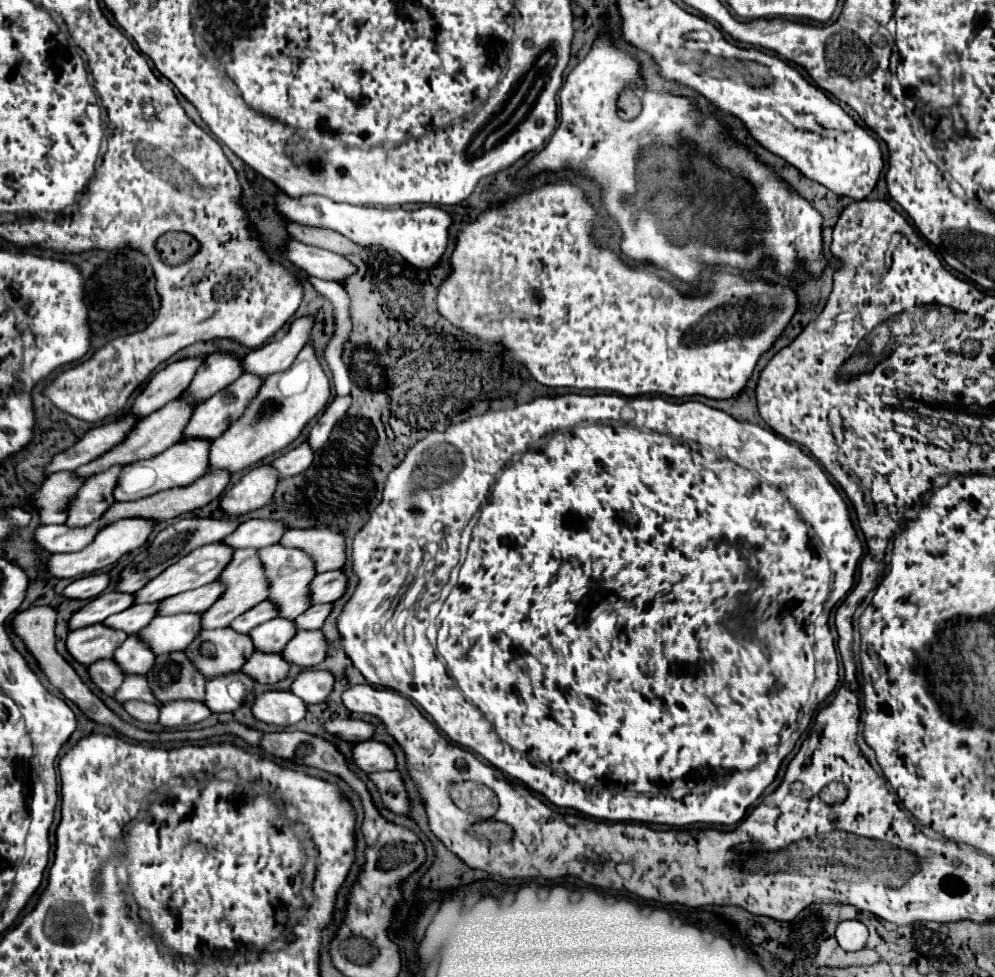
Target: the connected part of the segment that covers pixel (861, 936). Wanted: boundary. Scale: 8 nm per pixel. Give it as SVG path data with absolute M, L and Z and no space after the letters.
M842 921L836 927L836 939L844 951L860 951L868 941L868 927L862 921Z

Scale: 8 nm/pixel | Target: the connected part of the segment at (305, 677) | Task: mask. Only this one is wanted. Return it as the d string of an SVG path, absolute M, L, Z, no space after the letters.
M304 669L292 683L292 693L304 699L308 705L322 703L334 689L334 675L322 669Z

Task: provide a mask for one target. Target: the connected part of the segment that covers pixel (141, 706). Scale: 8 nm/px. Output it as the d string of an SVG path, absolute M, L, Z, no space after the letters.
M128 701L124 703L126 711L138 719L138 721L148 721L148 723L154 723L158 721L158 715L160 715L160 709L152 703L140 703L140 701Z

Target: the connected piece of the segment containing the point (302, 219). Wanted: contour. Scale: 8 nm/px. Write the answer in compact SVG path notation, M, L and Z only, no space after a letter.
M278 193L276 207L280 213L284 213L288 219L296 223L332 229L360 245L366 247L378 245L386 251L394 251L410 265L422 271L432 271L440 263L448 247L448 233L452 225L452 217L434 205L424 205L422 209L406 211L406 209L380 209L380 207L356 207L346 203L334 203L320 195L306 195L300 199L292 199L286 193Z

